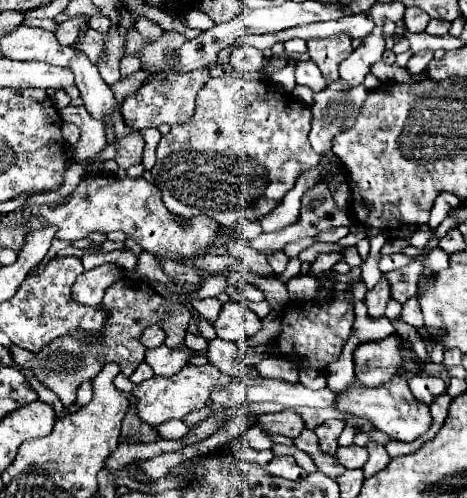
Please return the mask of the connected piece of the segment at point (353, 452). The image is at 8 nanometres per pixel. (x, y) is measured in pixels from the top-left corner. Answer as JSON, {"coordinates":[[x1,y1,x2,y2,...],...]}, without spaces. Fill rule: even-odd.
{"coordinates":[[350,445,350,447,338,449,338,451,336,451,336,457,340,459,340,463,342,463,346,469,362,469,364,463,368,461,368,451,366,451,366,447]]}

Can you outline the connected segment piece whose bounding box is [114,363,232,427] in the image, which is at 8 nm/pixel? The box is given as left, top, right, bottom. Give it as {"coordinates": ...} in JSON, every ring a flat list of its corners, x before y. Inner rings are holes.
{"coordinates":[[186,365,182,371,178,371,172,377,152,377,140,385,132,385,132,381,128,377,124,377,122,373,114,379,116,387,124,393,132,393,138,399,138,417,148,423,158,427,160,423,168,421,168,419,182,419,184,415,196,411,196,409,204,409,210,405,210,391,216,385,226,385,228,381,232,381,230,375,224,375,222,371,216,371,216,367,202,365]]}

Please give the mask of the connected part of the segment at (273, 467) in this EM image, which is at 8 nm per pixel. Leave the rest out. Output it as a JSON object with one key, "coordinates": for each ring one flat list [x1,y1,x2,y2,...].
{"coordinates":[[290,455,288,457,276,457,264,469,272,475,280,475,280,477,288,477,288,479,300,479,306,475,306,471,302,467,298,467]]}

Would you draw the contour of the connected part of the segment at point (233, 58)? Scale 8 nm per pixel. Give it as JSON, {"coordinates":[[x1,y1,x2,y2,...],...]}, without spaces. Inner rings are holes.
{"coordinates":[[234,47,232,53,230,53,230,65,236,69,236,71,250,71,250,73,256,73,262,69,264,65,264,57,262,57,262,51,254,49,254,47]]}

